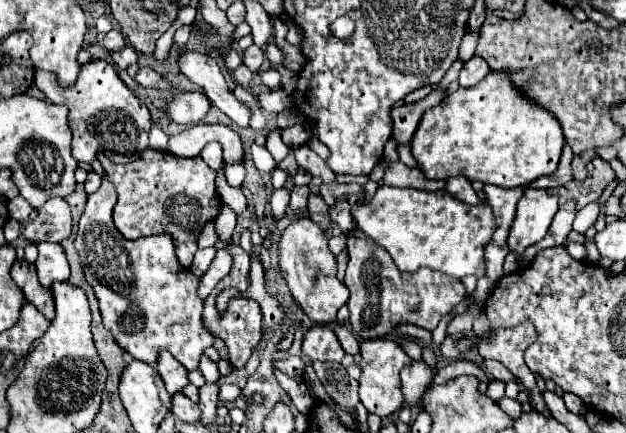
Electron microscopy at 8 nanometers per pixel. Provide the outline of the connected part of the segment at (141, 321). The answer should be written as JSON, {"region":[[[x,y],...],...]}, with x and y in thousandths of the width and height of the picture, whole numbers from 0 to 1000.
{"region":[[[166,413],[150,450],[141,450],[137,483],[125,515],[118,566],[128,589],[134,640],[160,700],[163,751],[182,774],[188,797],[214,829],[246,843],[256,806],[272,811],[300,857],[316,852],[316,834],[342,788],[323,751],[323,695],[316,691],[316,644],[294,626],[281,598],[281,561],[272,538],[204,557],[179,510],[185,436]]]}

